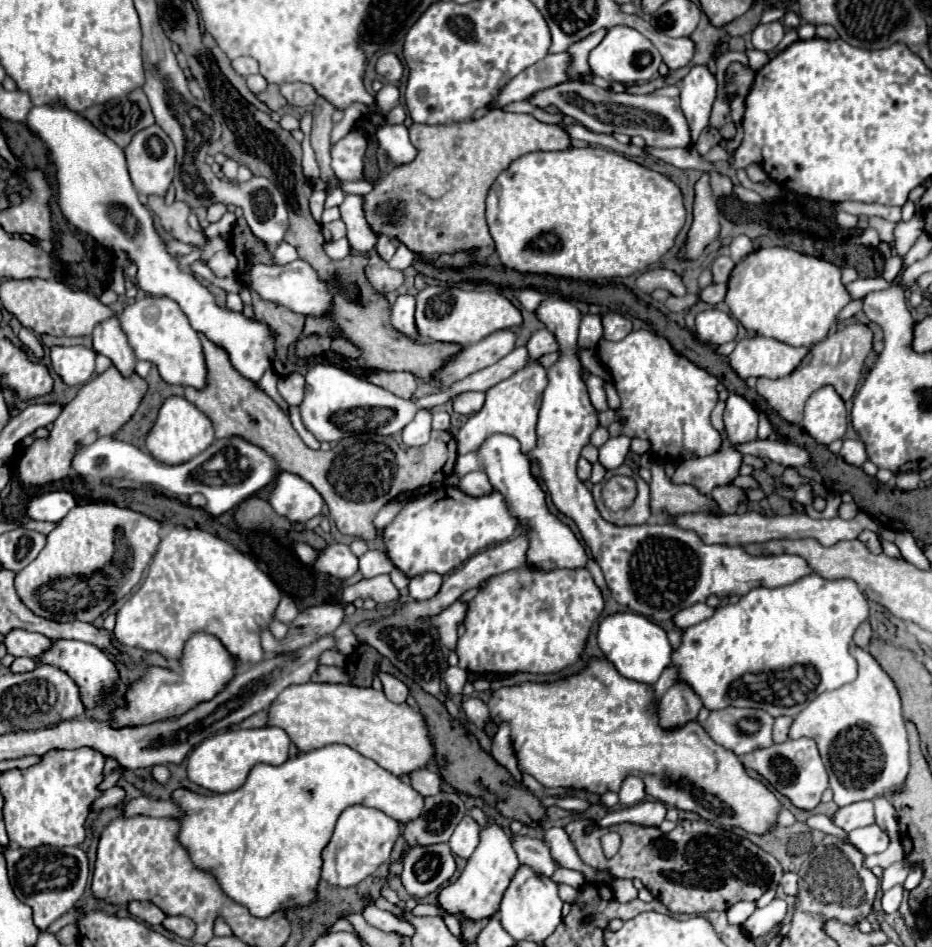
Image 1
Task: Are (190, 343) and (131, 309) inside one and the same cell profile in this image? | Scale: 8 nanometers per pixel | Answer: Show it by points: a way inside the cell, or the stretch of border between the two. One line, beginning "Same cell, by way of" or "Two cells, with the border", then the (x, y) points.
Same cell, by way of (161, 341)

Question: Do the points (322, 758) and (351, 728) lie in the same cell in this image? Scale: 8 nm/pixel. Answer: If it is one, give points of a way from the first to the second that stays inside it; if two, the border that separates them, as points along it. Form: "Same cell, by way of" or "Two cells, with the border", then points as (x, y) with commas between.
Two cells, with the border (299, 753), (311, 752), (318, 748), (324, 748), (324, 746), (330, 746), (330, 744), (343, 744), (353, 748), (362, 756), (374, 760), (374, 762)

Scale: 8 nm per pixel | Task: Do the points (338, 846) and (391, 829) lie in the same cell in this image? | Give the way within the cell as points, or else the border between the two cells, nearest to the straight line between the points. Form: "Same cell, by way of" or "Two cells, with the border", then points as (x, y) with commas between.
Same cell, by way of (338, 845)

